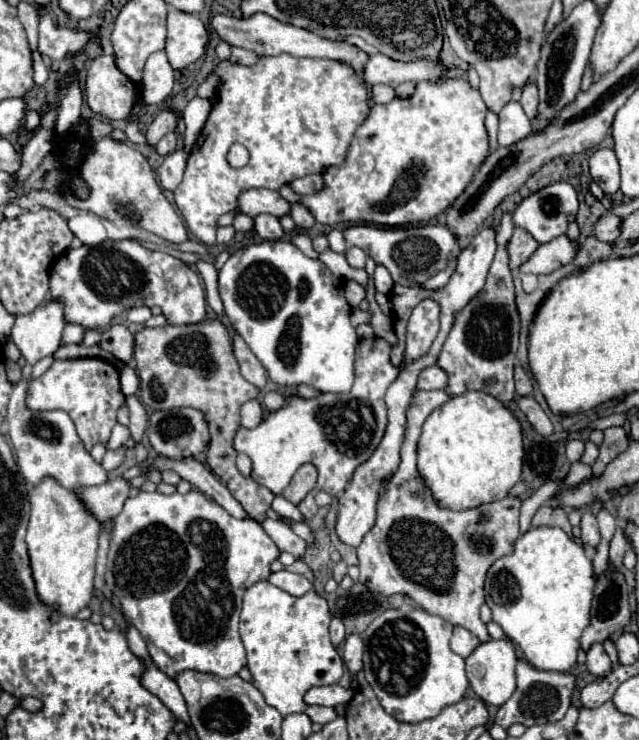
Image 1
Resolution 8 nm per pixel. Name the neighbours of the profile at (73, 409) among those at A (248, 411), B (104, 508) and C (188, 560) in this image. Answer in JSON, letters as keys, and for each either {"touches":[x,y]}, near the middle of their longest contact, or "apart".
{"A":"apart","B":"apart","C":"apart"}

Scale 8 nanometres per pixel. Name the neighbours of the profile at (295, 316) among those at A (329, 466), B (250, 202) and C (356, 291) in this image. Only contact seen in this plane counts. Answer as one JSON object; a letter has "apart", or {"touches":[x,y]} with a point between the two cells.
{"A":{"touches":[353,374]},"B":"apart","C":{"touches":[345,297]}}

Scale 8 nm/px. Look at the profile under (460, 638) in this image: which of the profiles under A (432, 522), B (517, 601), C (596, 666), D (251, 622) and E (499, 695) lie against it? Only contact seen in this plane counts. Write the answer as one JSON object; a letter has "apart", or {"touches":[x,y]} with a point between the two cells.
{"A":{"touches":[469,630]},"B":"apart","C":"apart","D":"apart","E":{"touches":[472,650]}}

